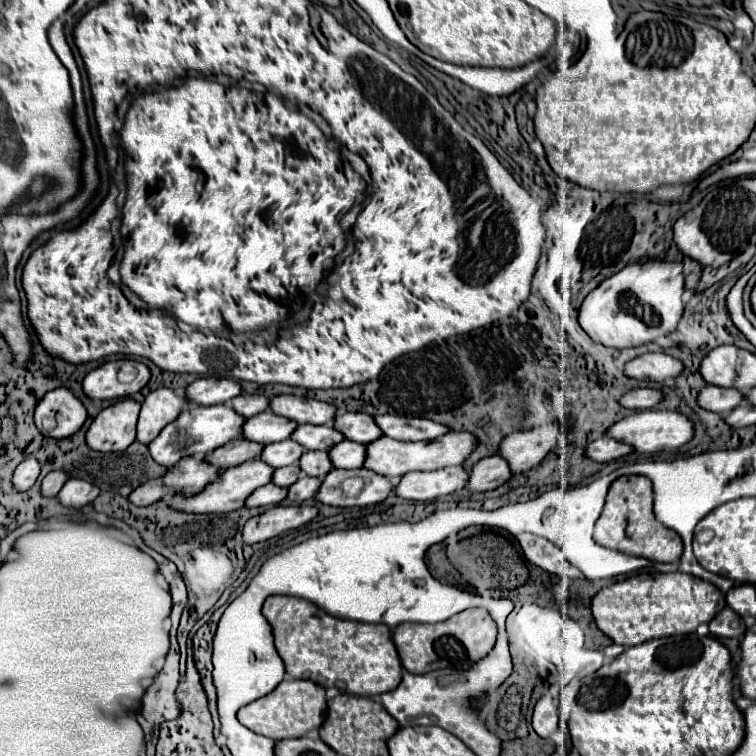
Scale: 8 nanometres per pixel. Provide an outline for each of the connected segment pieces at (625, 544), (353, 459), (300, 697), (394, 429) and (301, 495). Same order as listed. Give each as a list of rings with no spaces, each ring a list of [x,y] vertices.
[[[625,475],[611,483],[603,513],[595,523],[593,539],[601,547],[615,549],[635,557],[645,557],[649,561],[659,561],[659,563],[677,563],[683,551],[681,537],[655,519],[651,481],[641,475]]]
[[[341,441],[333,445],[327,455],[331,457],[331,465],[341,469],[359,469],[363,467],[363,445],[353,441]]]
[[[283,679],[269,695],[241,707],[237,711],[237,719],[253,733],[279,741],[289,737],[303,737],[307,731],[319,729],[325,719],[325,713],[327,713],[327,699],[325,689],[321,685],[305,679]]]
[[[375,415],[373,417],[383,435],[399,441],[433,441],[441,433],[449,431],[431,419],[421,417],[397,417],[397,415]]]
[[[303,475],[293,485],[287,487],[287,501],[289,503],[311,501],[315,497],[315,489],[319,489],[319,479],[317,477]]]

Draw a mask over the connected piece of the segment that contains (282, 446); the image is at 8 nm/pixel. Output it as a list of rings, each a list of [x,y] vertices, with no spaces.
[[[285,439],[279,443],[269,443],[263,447],[261,455],[257,457],[259,461],[265,461],[271,467],[285,467],[285,465],[293,465],[295,461],[299,461],[299,453],[303,453],[305,449],[295,445],[295,441]]]

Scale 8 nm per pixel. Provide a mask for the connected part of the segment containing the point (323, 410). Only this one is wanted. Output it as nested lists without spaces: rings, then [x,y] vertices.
[[[273,395],[269,397],[269,411],[281,417],[287,417],[295,423],[313,423],[313,425],[331,425],[337,415],[337,407],[295,395]]]

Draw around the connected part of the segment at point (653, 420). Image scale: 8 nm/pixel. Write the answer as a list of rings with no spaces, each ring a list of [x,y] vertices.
[[[651,409],[651,411],[639,411],[629,417],[619,419],[613,423],[607,431],[607,437],[631,445],[637,453],[655,453],[655,451],[665,451],[665,449],[677,449],[683,443],[691,441],[693,437],[693,423],[675,411],[661,411],[661,409]]]

